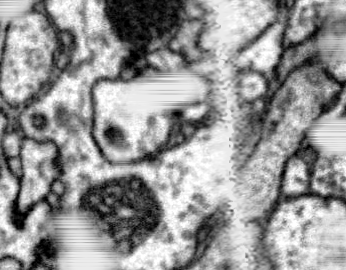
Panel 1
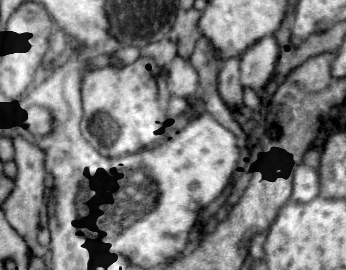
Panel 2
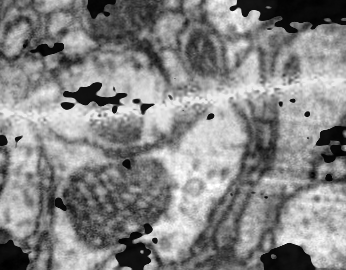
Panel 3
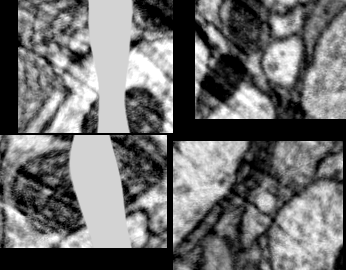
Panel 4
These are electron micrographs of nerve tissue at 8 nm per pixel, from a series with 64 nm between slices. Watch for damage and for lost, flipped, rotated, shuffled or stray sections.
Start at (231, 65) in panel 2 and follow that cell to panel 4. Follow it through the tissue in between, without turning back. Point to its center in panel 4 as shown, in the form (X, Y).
(282, 25)

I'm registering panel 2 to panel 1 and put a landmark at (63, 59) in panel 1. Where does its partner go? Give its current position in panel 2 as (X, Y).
(60, 50)

